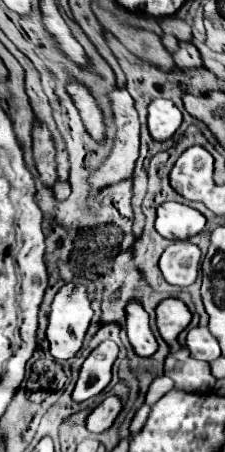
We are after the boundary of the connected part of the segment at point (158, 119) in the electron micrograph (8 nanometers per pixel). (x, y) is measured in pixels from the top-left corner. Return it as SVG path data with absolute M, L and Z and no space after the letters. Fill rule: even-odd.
M155 99L149 105L149 135L155 141L167 141L181 125L181 111L169 99Z

